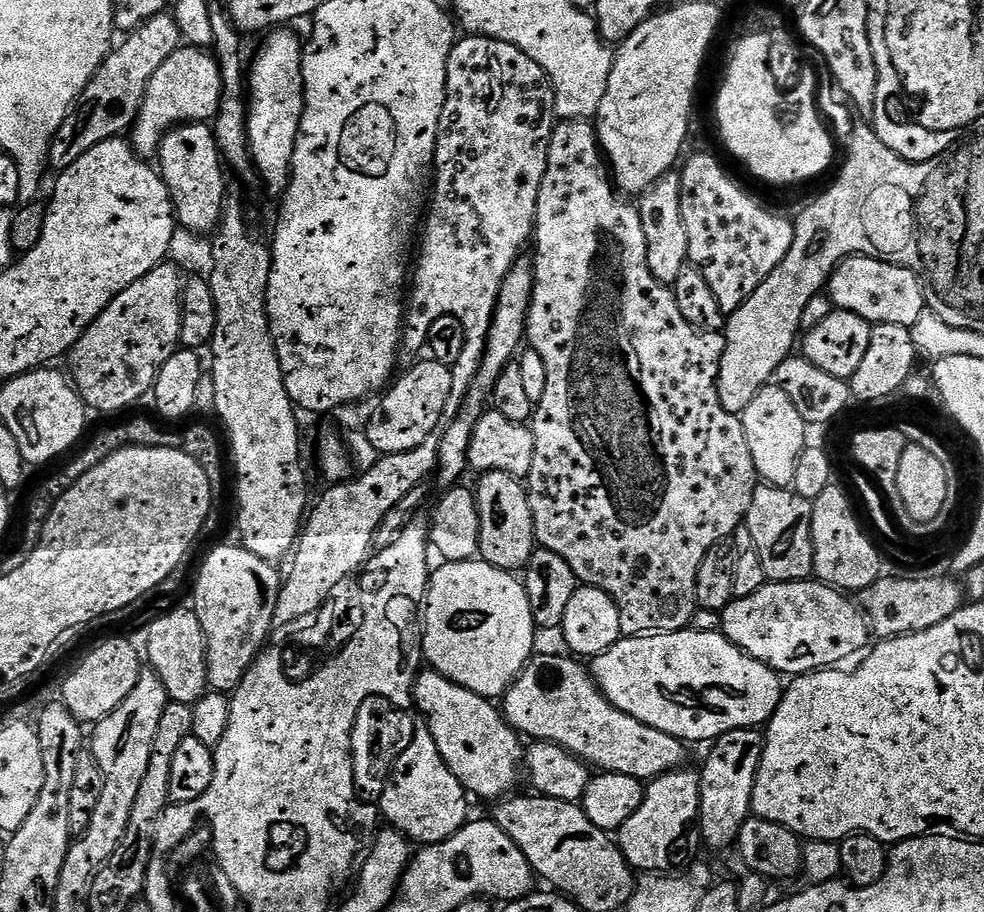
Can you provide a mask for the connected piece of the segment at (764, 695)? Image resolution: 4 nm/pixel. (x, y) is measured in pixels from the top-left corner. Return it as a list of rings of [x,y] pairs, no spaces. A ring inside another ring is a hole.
[[[685,630],[682,632],[657,632],[651,636],[621,638],[614,646],[610,646],[610,650],[591,657],[590,671],[592,679],[600,687],[604,697],[618,710],[630,714],[630,718],[638,718],[638,722],[642,722],[646,726],[654,726],[654,730],[662,730],[666,734],[670,734],[674,738],[685,742],[691,742],[691,740],[715,742],[719,736],[735,728],[759,729],[761,726],[767,725],[782,695],[782,683],[780,684],[780,680],[782,681],[781,673],[768,668],[762,662],[758,662],[753,656],[746,655],[741,648],[734,646],[724,637],[723,631],[698,632],[695,630]]]

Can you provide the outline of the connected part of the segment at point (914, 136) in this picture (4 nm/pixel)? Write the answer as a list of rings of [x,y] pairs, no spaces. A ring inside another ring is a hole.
[[[868,20],[870,46],[874,54],[874,62],[878,70],[878,86],[874,94],[874,110],[870,114],[870,123],[876,130],[876,136],[894,154],[913,164],[921,164],[924,160],[942,154],[953,147],[957,140],[952,136],[936,136],[936,132],[924,132],[924,128],[912,128],[908,124],[908,116],[904,116],[904,104],[900,104],[900,82],[896,82],[896,72],[892,72],[892,64],[886,59],[886,45],[884,44],[884,20],[876,24],[876,20]]]

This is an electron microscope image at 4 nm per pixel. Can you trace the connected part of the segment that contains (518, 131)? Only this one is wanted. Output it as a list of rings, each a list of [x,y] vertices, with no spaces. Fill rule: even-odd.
[[[469,36],[457,39],[452,46],[452,53],[448,59],[448,73],[446,74],[446,90],[444,91],[444,105],[442,106],[442,118],[438,126],[436,135],[436,158],[434,161],[434,183],[430,188],[430,203],[426,208],[426,215],[422,220],[422,232],[424,237],[419,237],[420,257],[415,257],[414,271],[410,276],[410,288],[412,284],[412,296],[407,297],[406,311],[404,314],[404,331],[402,333],[402,348],[406,353],[416,352],[419,348],[423,349],[428,342],[428,331],[430,326],[434,326],[434,318],[443,316],[453,316],[462,322],[462,330],[466,330],[466,342],[459,356],[458,362],[451,365],[452,385],[450,386],[450,398],[446,398],[446,410],[440,419],[440,428],[446,429],[450,422],[460,419],[460,414],[464,410],[464,401],[468,398],[468,392],[472,389],[472,383],[476,380],[478,370],[484,361],[484,355],[488,349],[488,339],[490,338],[490,326],[494,318],[494,310],[498,302],[498,294],[502,290],[502,282],[506,274],[515,266],[516,261],[521,259],[524,247],[529,247],[530,241],[534,236],[536,227],[536,207],[538,206],[538,190],[542,186],[542,178],[546,174],[548,165],[548,151],[552,141],[552,132],[556,128],[558,117],[556,114],[556,95],[552,89],[550,78],[534,58],[527,56],[516,44],[492,40],[489,36]]]

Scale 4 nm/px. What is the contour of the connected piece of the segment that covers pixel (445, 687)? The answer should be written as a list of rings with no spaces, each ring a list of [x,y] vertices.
[[[424,670],[412,687],[412,699],[415,707],[420,707],[423,723],[427,724],[446,766],[450,766],[465,792],[496,802],[513,791],[516,779],[519,776],[521,779],[526,752],[522,744],[520,748],[520,733],[504,719],[503,711],[497,705],[495,708],[489,697],[458,686],[440,672]]]

